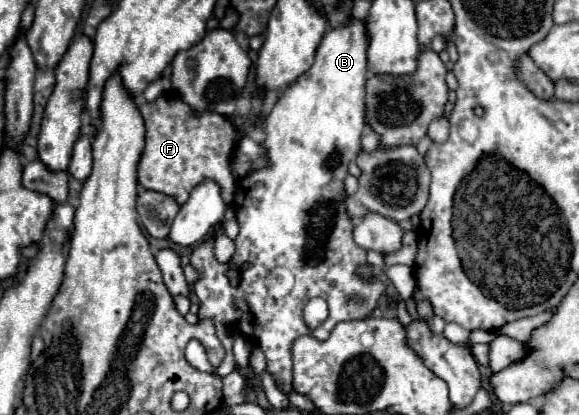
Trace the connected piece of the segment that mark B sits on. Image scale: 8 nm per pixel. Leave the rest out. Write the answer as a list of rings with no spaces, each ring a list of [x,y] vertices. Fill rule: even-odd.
[[[351,16],[349,24],[331,28],[323,36],[315,52],[313,66],[283,90],[281,98],[271,110],[265,122],[267,140],[263,142],[269,152],[269,164],[267,168],[251,172],[249,176],[241,178],[241,184],[235,196],[237,224],[241,224],[241,232],[235,238],[233,262],[237,264],[237,268],[241,268],[241,264],[245,262],[251,262],[251,268],[239,274],[239,284],[235,288],[229,284],[225,276],[225,272],[229,270],[229,264],[219,264],[215,260],[211,238],[207,238],[191,254],[191,264],[195,264],[197,270],[201,272],[201,280],[193,284],[193,292],[201,302],[199,318],[213,320],[217,338],[225,348],[223,362],[213,368],[217,376],[227,376],[233,372],[233,356],[231,356],[233,336],[223,326],[225,324],[233,326],[237,322],[239,324],[243,322],[245,338],[259,340],[259,334],[261,334],[261,350],[265,352],[265,358],[267,358],[267,370],[279,382],[279,388],[283,392],[291,392],[293,360],[291,360],[289,348],[293,340],[303,334],[317,336],[317,340],[325,340],[325,336],[329,336],[329,330],[333,330],[337,322],[367,318],[385,290],[385,284],[379,280],[363,280],[355,276],[357,266],[365,264],[367,260],[365,260],[365,250],[353,242],[353,236],[351,236],[353,226],[345,212],[345,192],[343,192],[343,178],[347,176],[349,162],[357,158],[357,152],[361,148],[361,130],[365,126],[365,82],[369,76],[367,44],[369,40],[367,40],[365,20],[357,20]],[[277,266],[289,268],[295,276],[295,288],[285,298],[279,298],[279,300],[269,296],[265,288],[265,276]],[[317,296],[329,302],[329,316],[315,330],[311,330],[303,320],[303,308],[311,298],[317,298]]]

